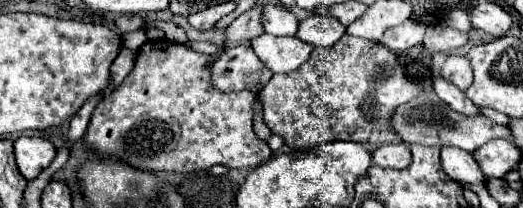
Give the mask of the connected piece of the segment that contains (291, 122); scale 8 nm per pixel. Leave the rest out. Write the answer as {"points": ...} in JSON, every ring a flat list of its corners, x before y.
{"points":[[343,35,333,47,315,47,311,59,303,63,295,75,273,75,271,81,259,93,263,103,263,119,267,127,285,139,285,145,293,149,311,149,329,141,357,141,369,147,379,147,385,143,401,143,401,139,387,127,387,119,397,105,411,101,421,93,421,87,403,75,397,57,385,49,381,43,371,43,369,39,355,39]]}

